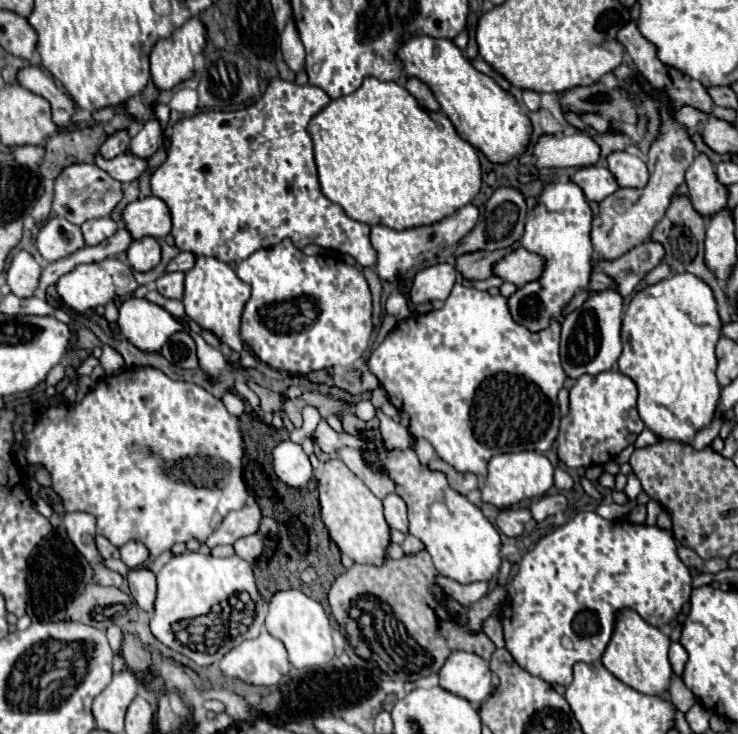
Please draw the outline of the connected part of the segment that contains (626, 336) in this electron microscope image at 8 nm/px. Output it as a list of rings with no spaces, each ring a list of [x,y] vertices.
[[[688,273],[646,285],[628,305],[622,319],[624,351],[618,365],[636,383],[640,419],[660,441],[690,445],[696,433],[712,423],[722,391],[716,381],[714,355],[720,327],[712,289]]]

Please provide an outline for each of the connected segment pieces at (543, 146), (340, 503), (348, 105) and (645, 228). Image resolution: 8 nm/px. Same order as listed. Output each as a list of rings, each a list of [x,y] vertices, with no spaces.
[[[572,133],[564,137],[544,135],[534,147],[538,157],[536,167],[588,167],[600,159],[600,145],[586,133]]]
[[[338,457],[324,463],[324,471],[318,479],[320,493],[320,515],[330,533],[330,539],[346,553],[354,563],[360,565],[384,565],[386,549],[390,545],[390,527],[384,519],[382,501],[358,479]]]
[[[366,77],[362,87],[334,99],[312,117],[308,133],[314,141],[314,159],[322,193],[354,221],[386,225],[396,231],[438,223],[468,205],[480,191],[480,161],[476,149],[464,141],[450,119],[440,111],[428,111],[394,81]]]
[[[664,105],[658,109],[662,113],[662,135],[648,151],[650,181],[642,189],[620,187],[616,193],[612,193],[604,201],[600,201],[600,211],[592,219],[592,229],[590,229],[590,239],[592,239],[594,253],[596,253],[596,261],[618,259],[618,257],[626,255],[630,249],[648,241],[652,229],[664,217],[672,195],[684,183],[686,169],[694,161],[694,145],[686,133],[686,129],[668,115],[668,109]]]

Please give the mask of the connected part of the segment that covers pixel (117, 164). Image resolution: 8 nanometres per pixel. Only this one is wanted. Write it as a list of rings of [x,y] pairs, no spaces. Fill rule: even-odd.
[[[96,153],[94,163],[104,169],[110,177],[122,181],[122,183],[130,183],[134,179],[138,179],[144,171],[146,171],[146,161],[142,161],[140,157],[132,155],[132,153],[122,153],[114,159],[104,159],[100,153]]]

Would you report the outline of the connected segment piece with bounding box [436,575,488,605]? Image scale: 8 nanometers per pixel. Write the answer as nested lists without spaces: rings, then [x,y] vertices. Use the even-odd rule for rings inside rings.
[[[436,575],[436,583],[438,583],[450,597],[454,597],[454,599],[456,599],[458,603],[462,603],[462,605],[472,605],[472,603],[476,603],[476,601],[482,599],[482,597],[486,595],[486,591],[488,591],[488,583],[478,581],[478,583],[470,583],[470,585],[460,585],[460,583],[444,577],[444,575]]]

